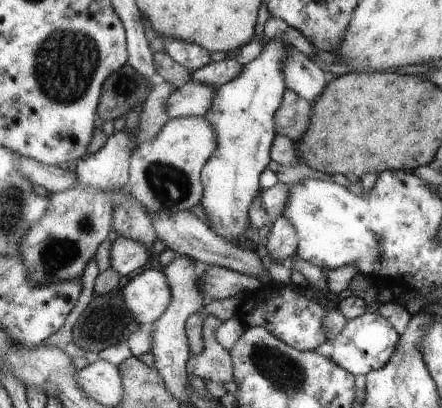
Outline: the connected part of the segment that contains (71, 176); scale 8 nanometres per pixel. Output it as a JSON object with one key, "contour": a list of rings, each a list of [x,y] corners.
{"contour":[[[19,155],[18,170],[35,185],[45,187],[53,194],[73,189],[78,180],[76,171],[70,171],[66,166],[50,166]]]}

